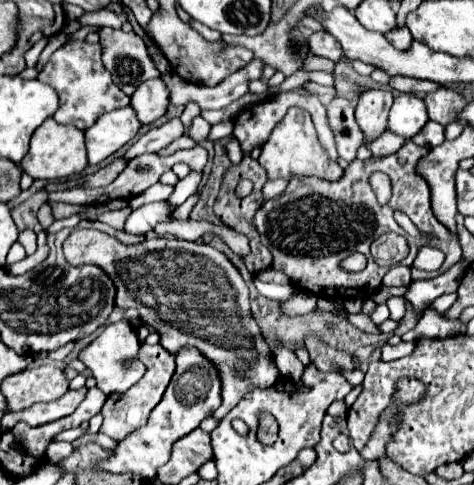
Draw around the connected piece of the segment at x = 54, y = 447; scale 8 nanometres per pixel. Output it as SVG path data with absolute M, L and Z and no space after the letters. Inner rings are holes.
M53 442L47 448L47 460L51 462L61 462L63 458L67 458L73 452L73 444L71 442Z

